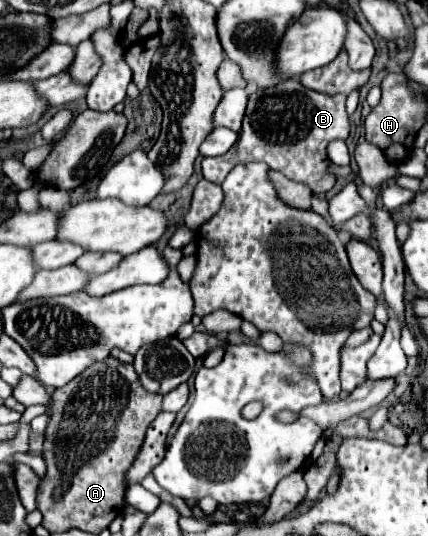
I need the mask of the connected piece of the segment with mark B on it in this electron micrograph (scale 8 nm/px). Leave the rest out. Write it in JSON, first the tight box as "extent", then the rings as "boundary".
{"extent":[201,79,349,193],"boundary":[[[287,79],[277,87],[251,93],[237,143],[221,157],[205,157],[201,163],[203,177],[213,183],[223,183],[233,165],[263,161],[271,165],[271,169],[281,171],[287,179],[307,185],[313,193],[327,193],[335,185],[335,175],[329,169],[331,159],[327,155],[327,145],[349,137],[345,99],[345,95],[323,95],[311,91],[303,87],[299,79]]]}

